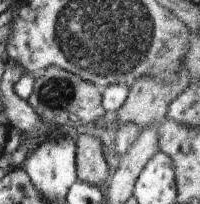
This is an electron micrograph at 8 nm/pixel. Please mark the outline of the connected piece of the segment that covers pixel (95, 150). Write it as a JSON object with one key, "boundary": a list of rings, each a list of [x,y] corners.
{"boundary":[[[79,131],[76,134],[76,139],[77,180],[104,188],[108,176],[108,164],[102,153],[103,141],[101,135],[94,136],[85,132],[82,134],[82,131]]]}

